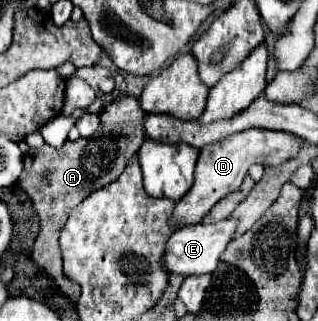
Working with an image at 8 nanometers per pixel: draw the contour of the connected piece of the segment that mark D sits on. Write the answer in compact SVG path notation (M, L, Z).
M246 129L222 139L220 143L202 147L196 163L194 185L178 201L176 211L172 215L172 223L176 227L200 223L202 217L214 207L216 201L220 201L226 193L232 193L240 187L250 165L260 163L264 167L278 167L288 159L296 157L300 151L302 151L302 139L298 135L286 133L286 131L268 131L268 129Z

